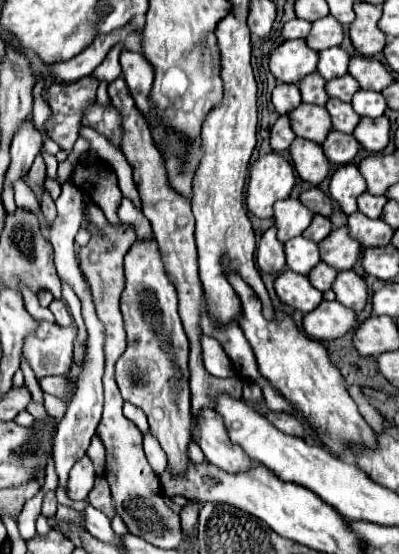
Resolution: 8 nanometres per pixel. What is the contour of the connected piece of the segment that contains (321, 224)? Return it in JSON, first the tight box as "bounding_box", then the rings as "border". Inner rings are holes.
{"bounding_box":[303,214,333,242],"border":[[[315,214],[315,216],[313,216],[311,226],[303,232],[303,236],[305,236],[305,238],[309,238],[309,240],[315,240],[315,242],[321,242],[321,240],[325,240],[325,238],[331,234],[331,230],[333,230],[331,220],[329,220],[329,218],[325,218],[325,216]]]}

